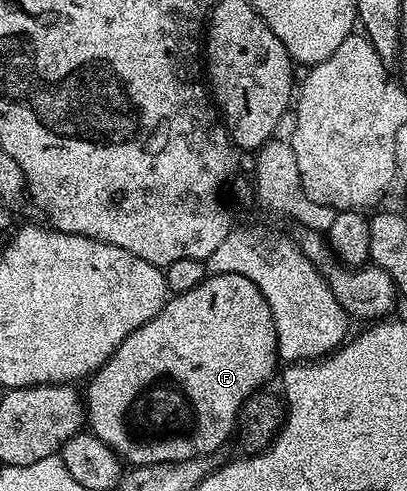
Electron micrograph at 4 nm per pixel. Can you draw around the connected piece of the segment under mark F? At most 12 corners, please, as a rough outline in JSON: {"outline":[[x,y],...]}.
{"outline":[[214,272],[84,389],[133,466],[213,454],[279,364],[267,298]]}

